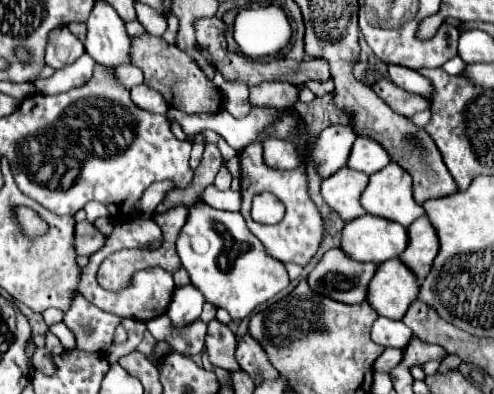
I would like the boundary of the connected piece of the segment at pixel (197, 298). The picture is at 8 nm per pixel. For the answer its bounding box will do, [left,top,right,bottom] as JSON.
[166,284,204,330]

